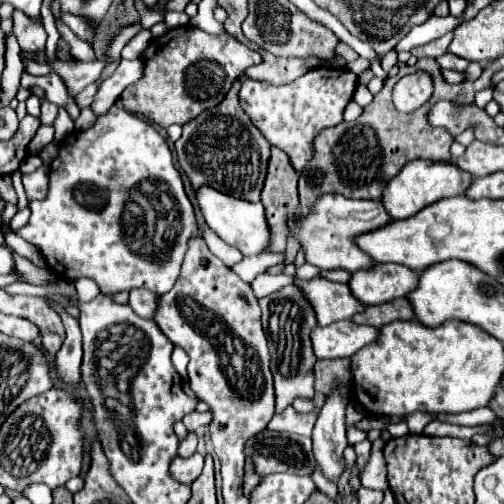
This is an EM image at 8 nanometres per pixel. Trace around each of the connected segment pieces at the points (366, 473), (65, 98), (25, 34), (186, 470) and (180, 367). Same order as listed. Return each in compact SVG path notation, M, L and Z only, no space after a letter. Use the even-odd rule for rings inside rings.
M377 438L371 448L371 456L361 472L361 486L365 488L375 488L375 490L385 490L387 484L387 470L385 470L385 458L383 458L383 446L385 442Z
M57 72L45 74L45 76L41 76L41 78L23 74L23 76L21 76L21 86L23 86L23 88L29 88L29 86L41 86L41 88L45 88L47 100L53 102L53 104L57 104L57 106L61 106L61 108L65 108L65 110L69 112L71 120L77 120L79 108L77 108L75 100L69 96L69 92L67 92L67 88L65 88L65 84L63 84L63 80L59 78Z
M15 10L13 14L13 34L17 36L23 52L39 54L41 50L45 50L45 28L37 26L37 22L29 22L29 18L25 18L25 14L21 14L19 10Z
M195 452L189 458L175 456L169 466L169 474L173 474L173 478L181 484L193 482L193 478L197 478L197 474L201 474L201 470L203 470L203 456L199 452Z
M175 346L173 348L173 366L175 366L175 370L179 372L181 378L187 378L187 362L189 362L189 358L187 358L185 350Z

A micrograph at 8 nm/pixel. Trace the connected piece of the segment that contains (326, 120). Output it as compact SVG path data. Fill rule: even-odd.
M329 66L313 68L301 78L283 86L257 82L247 78L245 74L239 76L239 82L241 82L239 90L241 108L251 118L251 122L261 130L261 134L269 140L269 144L279 146L289 154L293 168L297 172L301 172L313 158L315 136L321 130L337 126L343 120L343 110L357 88L355 74L351 74L345 68L329 68Z

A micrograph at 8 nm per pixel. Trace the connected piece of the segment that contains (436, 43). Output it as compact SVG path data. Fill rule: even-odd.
M449 32L447 36L443 36L443 38L439 38L439 40L433 40L433 42L425 44L425 46L413 48L411 54L417 56L417 58L425 58L425 56L427 56L427 58L439 58L439 56L443 56L443 54L447 52L447 46L449 46L451 38L453 38L453 32Z

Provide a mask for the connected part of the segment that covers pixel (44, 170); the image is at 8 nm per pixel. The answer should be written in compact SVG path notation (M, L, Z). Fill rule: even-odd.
M43 164L39 170L31 174L23 174L23 186L27 200L41 200L47 194L47 184L49 184L49 168Z

